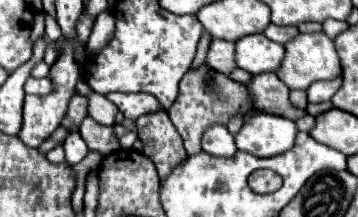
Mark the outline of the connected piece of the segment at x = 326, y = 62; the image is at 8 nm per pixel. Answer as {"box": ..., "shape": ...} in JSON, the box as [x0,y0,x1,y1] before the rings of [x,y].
{"box":[278,32,342,90],"shape":[[[324,32],[314,34],[298,34],[290,44],[286,44],[286,56],[278,68],[278,78],[288,84],[290,90],[306,90],[316,80],[334,80],[342,72],[342,64],[334,46],[334,40]]]}

